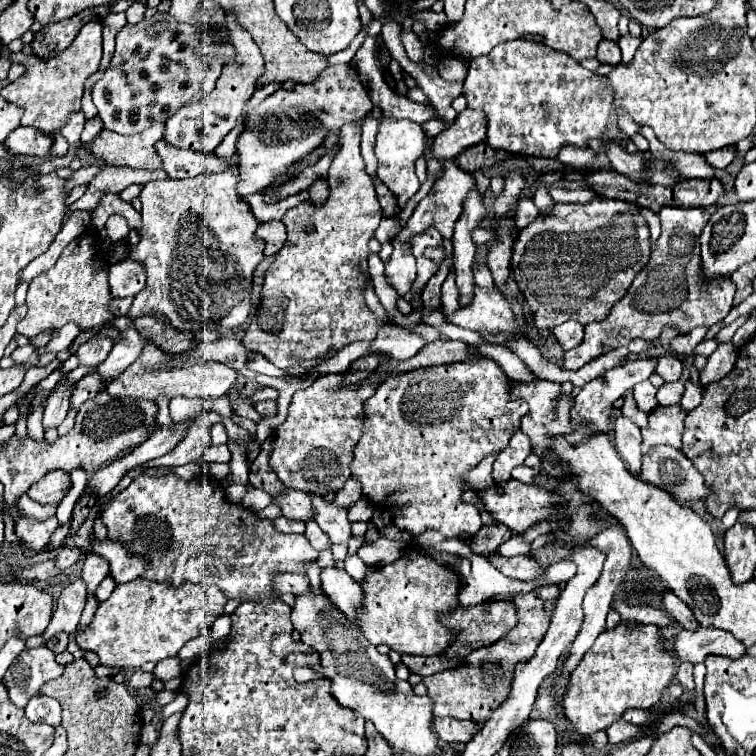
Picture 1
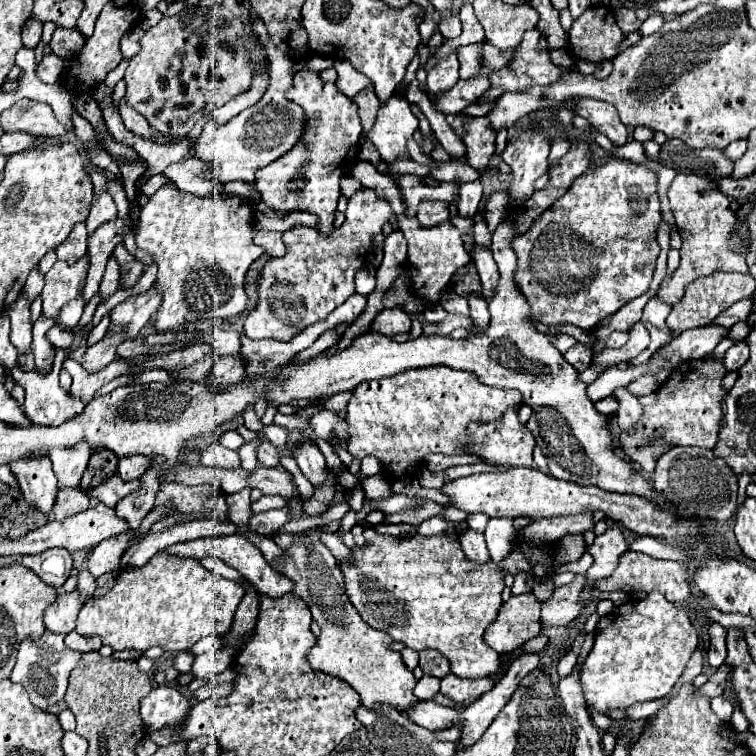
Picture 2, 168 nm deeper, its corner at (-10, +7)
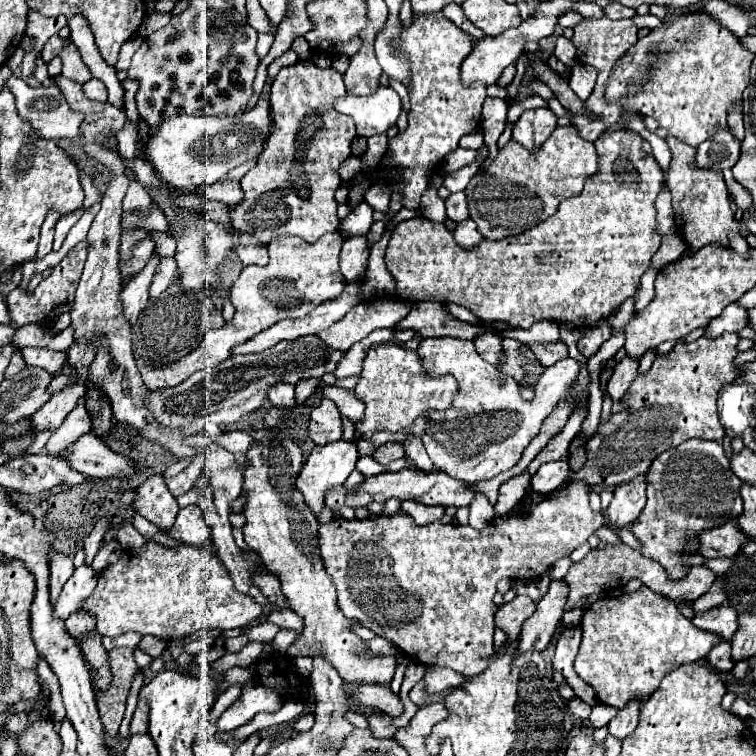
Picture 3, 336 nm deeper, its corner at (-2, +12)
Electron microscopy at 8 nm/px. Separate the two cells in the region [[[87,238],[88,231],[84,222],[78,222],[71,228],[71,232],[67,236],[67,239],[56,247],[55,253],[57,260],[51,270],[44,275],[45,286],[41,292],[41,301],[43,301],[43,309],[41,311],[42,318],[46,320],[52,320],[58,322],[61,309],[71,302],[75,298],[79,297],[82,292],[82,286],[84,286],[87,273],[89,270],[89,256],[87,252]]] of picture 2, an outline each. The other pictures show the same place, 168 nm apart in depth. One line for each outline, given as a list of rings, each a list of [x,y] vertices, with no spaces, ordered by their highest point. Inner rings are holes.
[[[78,222],[71,228],[67,239],[56,247],[55,253],[57,260],[67,261],[75,264],[78,259],[84,257],[87,252],[88,231],[84,222]]]
[[[86,254],[75,264],[63,260],[53,264],[51,270],[44,275],[45,286],[40,295],[43,301],[42,318],[58,322],[61,309],[82,292],[89,265],[89,256]]]

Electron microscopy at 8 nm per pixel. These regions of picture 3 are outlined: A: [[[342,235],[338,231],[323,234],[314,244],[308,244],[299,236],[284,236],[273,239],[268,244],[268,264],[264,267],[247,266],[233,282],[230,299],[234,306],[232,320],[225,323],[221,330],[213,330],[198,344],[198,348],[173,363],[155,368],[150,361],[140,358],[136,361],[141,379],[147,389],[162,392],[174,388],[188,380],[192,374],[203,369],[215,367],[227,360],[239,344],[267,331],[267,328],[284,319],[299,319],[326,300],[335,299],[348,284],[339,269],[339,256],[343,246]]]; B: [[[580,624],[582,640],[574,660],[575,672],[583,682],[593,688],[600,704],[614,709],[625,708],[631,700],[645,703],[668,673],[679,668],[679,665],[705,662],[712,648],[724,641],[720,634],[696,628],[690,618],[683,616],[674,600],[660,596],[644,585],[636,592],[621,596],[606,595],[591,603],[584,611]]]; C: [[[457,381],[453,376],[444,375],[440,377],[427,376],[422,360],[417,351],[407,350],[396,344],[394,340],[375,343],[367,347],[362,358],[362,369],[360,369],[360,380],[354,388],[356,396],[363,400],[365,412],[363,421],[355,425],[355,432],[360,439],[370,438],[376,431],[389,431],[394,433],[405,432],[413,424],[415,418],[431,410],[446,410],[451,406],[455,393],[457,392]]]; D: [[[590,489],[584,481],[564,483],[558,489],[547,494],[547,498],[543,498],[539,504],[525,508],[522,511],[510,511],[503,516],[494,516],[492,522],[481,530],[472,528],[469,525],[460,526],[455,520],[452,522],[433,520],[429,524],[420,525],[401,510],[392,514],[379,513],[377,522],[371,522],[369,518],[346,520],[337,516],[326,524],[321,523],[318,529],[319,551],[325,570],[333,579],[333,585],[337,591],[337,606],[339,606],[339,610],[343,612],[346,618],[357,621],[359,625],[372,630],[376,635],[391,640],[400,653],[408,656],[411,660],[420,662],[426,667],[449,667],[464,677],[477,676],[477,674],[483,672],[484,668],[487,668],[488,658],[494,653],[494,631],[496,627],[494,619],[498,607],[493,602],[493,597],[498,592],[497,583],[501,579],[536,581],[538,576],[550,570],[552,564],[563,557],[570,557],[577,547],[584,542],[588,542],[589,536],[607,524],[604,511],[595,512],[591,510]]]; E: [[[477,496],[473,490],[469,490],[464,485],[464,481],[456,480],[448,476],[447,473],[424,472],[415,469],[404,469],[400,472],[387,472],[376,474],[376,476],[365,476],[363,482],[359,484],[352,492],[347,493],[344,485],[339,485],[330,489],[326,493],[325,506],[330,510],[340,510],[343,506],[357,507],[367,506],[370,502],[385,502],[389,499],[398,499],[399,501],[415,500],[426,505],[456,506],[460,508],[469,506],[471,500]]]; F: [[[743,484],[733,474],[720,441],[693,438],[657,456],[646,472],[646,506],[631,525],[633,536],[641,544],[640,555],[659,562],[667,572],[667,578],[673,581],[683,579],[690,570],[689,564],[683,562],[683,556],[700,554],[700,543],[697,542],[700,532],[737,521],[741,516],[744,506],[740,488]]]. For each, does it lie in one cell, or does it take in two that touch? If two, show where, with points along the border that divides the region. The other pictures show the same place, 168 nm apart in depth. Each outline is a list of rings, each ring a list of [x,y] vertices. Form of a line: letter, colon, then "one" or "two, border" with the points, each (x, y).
A: one
B: one
C: one
D: one
E: one
F: one

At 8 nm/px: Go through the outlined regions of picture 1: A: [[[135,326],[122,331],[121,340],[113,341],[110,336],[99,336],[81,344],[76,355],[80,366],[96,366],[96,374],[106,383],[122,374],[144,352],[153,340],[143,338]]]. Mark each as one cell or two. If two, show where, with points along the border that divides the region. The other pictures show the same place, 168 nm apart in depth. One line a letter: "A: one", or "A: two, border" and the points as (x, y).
A: two, border (116, 341), (106, 357), (96, 366)

